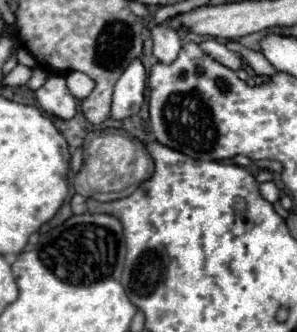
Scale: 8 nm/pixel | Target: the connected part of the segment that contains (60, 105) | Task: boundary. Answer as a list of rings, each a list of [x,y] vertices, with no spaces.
[[[50,76],[48,82],[36,90],[36,100],[56,118],[70,120],[76,114],[76,98],[68,92],[62,76]]]

